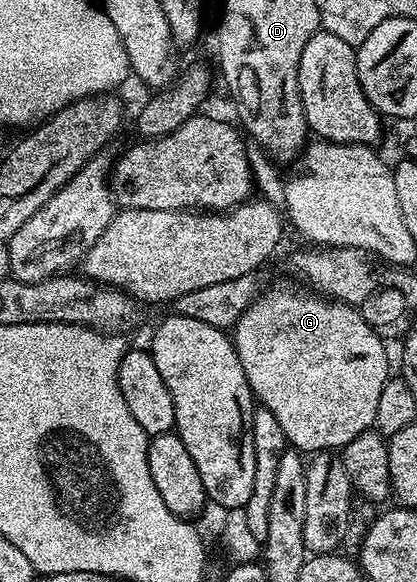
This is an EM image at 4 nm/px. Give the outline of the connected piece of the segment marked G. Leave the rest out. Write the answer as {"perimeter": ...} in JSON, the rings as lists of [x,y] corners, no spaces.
{"perimeter":[[[278,285],[275,289],[259,292],[253,303],[244,310],[240,319],[232,327],[232,340],[234,350],[240,359],[240,367],[244,367],[244,375],[248,379],[248,387],[258,405],[268,407],[276,420],[280,422],[280,431],[284,431],[287,446],[293,447],[303,455],[313,455],[323,451],[340,451],[356,439],[356,435],[373,430],[375,428],[376,406],[380,400],[380,390],[384,388],[386,380],[392,376],[390,369],[390,357],[386,354],[387,342],[383,340],[375,329],[359,315],[357,309],[345,305],[343,301],[336,301],[329,297],[323,297],[321,293],[315,293],[309,288],[297,289],[294,285]]]}

